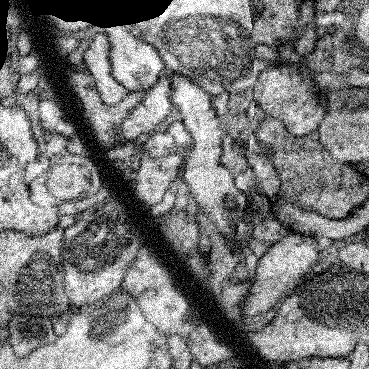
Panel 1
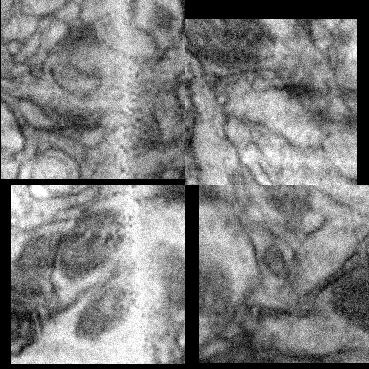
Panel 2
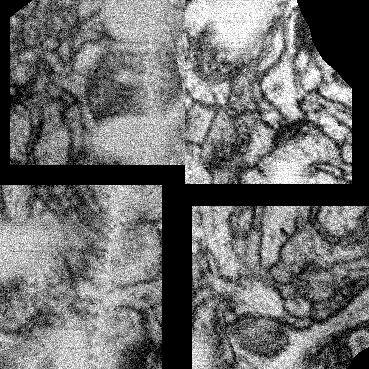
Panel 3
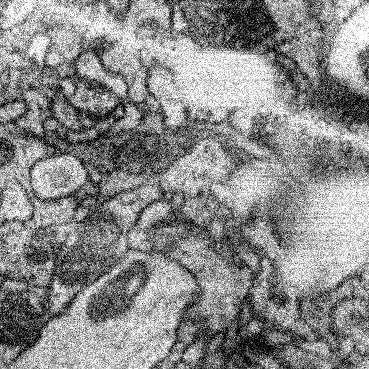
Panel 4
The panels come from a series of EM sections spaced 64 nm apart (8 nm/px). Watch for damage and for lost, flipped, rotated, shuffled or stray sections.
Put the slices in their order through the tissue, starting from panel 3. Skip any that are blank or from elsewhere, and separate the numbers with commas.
3, 1, 2, 4

